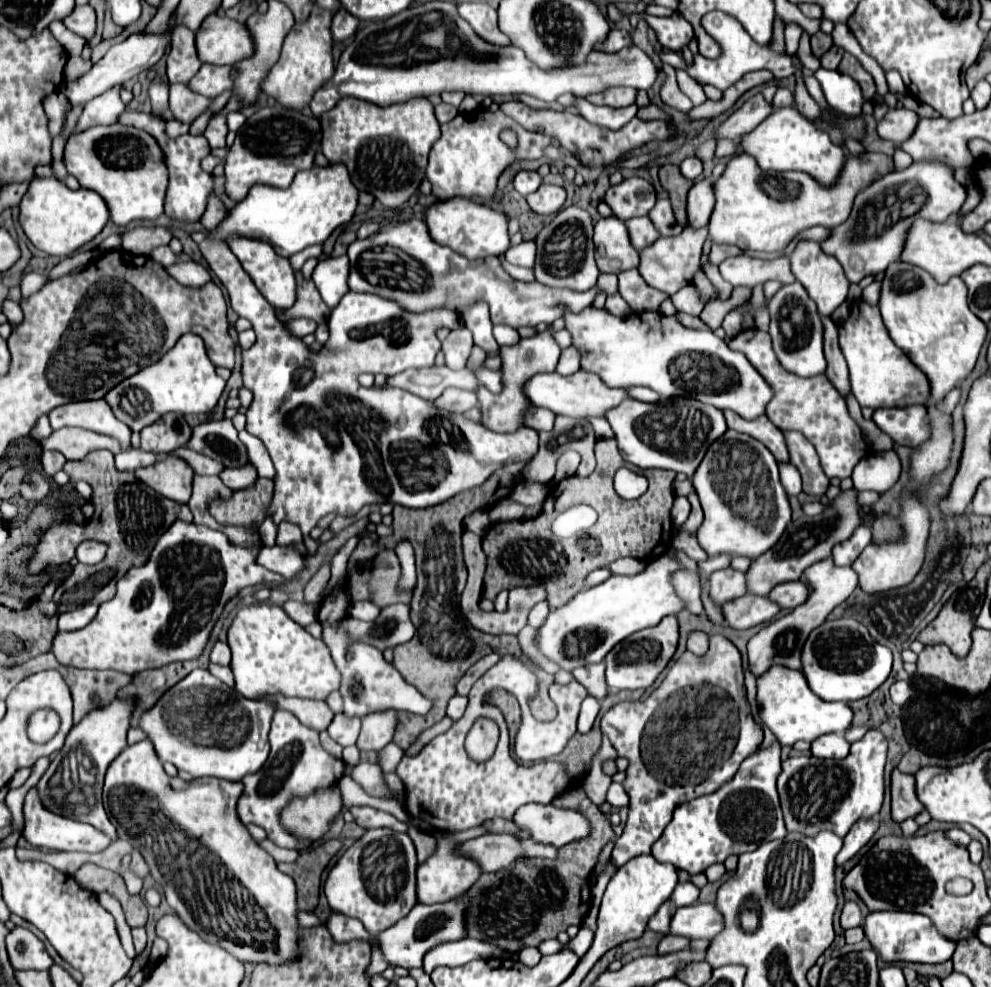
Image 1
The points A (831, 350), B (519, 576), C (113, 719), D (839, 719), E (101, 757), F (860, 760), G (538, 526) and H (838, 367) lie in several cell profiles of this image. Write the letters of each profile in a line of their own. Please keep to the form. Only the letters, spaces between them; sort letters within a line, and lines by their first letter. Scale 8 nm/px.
A H
B G
C E
D
F

